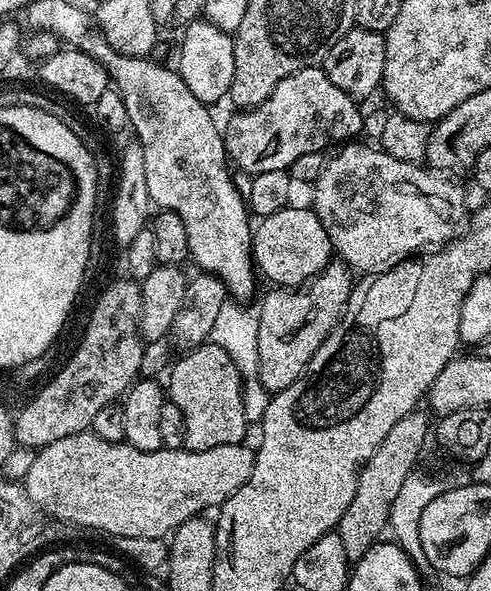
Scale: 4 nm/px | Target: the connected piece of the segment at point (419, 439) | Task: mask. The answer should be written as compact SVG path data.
M410 412L398 419L394 427L390 427L390 435L382 439L382 447L378 447L378 451L370 455L358 475L358 491L354 491L354 499L350 499L350 507L346 507L346 515L342 515L338 526L342 547L349 562L362 559L362 555L366 555L366 551L370 551L370 547L374 547L376 542L381 540L383 533L380 532L389 528L390 507L394 507L394 498L398 496L402 483L406 483L406 479L412 476L424 444L430 441L429 414L420 412Z

